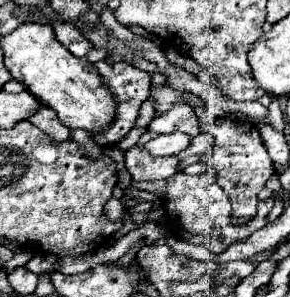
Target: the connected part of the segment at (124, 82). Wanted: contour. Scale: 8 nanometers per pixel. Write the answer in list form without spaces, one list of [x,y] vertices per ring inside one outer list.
[[[100,60],[94,64],[98,68],[98,74],[102,76],[106,88],[110,90],[110,94],[114,96],[116,100],[116,114],[114,114],[114,120],[110,122],[110,126],[100,132],[100,134],[92,134],[90,138],[100,144],[100,146],[112,146],[112,144],[118,144],[136,124],[136,118],[140,114],[140,106],[142,102],[150,96],[150,82],[152,82],[152,74],[128,64],[128,62],[114,62],[114,60]]]

